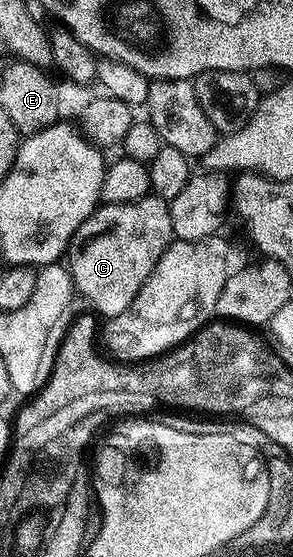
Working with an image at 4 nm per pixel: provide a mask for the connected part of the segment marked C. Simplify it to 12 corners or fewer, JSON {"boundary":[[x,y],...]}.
{"boundary":[[152,193],[98,206],[67,252],[76,294],[126,314],[173,240]]}

